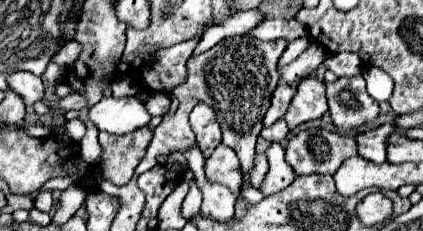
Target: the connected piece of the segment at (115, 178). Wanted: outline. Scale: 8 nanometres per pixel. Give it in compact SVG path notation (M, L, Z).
M140 127L134 129L134 133L126 133L122 137L114 137L112 133L100 133L98 139L102 145L100 161L104 163L104 179L116 185L126 185L146 153L152 131L150 127Z

